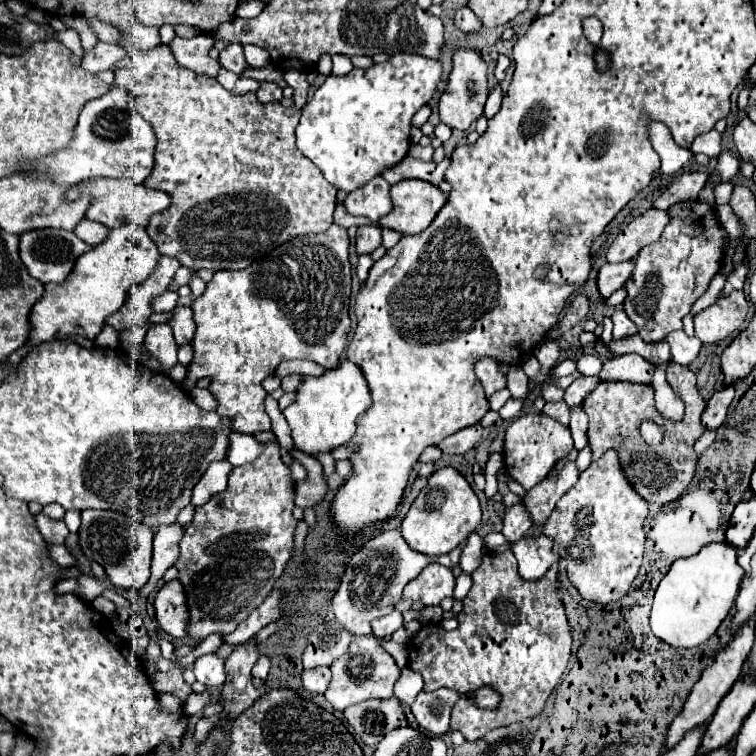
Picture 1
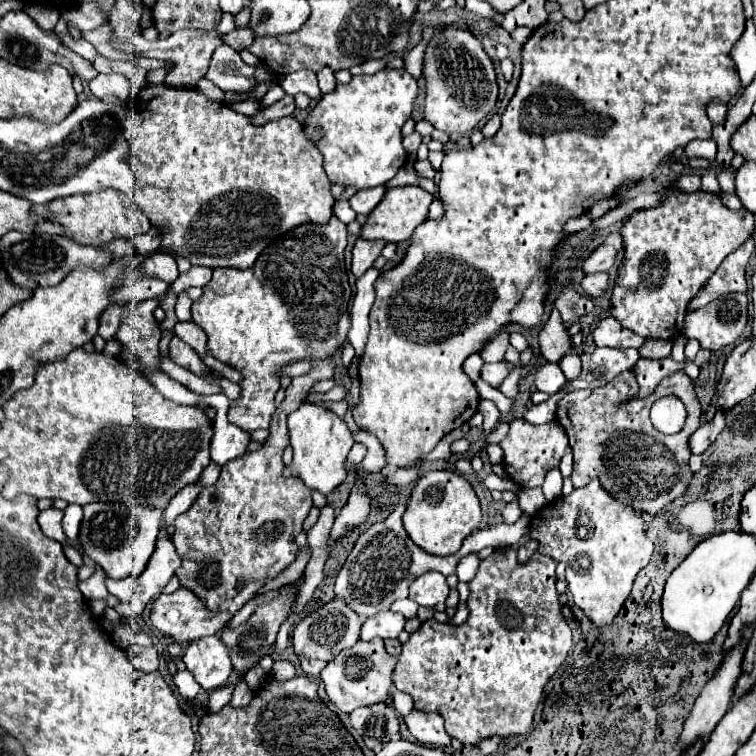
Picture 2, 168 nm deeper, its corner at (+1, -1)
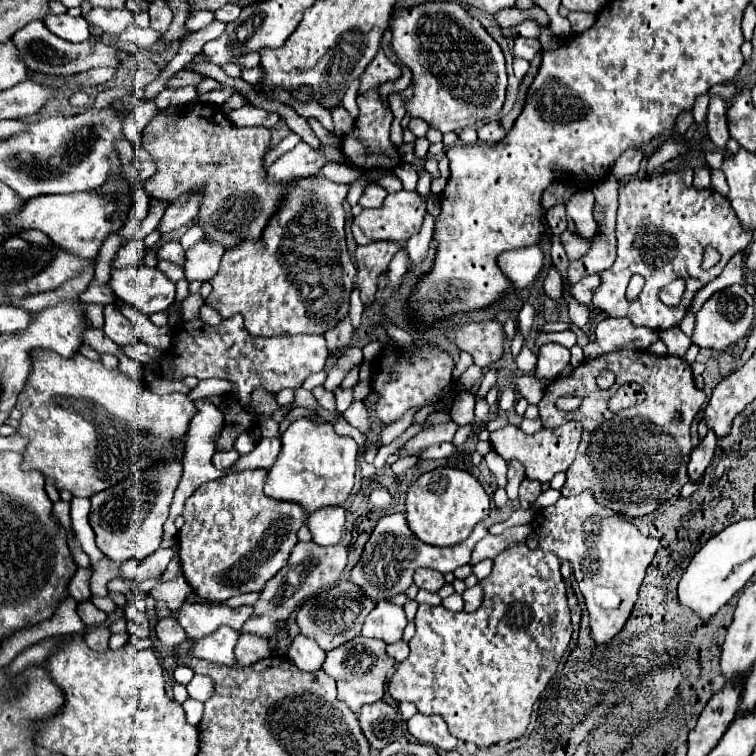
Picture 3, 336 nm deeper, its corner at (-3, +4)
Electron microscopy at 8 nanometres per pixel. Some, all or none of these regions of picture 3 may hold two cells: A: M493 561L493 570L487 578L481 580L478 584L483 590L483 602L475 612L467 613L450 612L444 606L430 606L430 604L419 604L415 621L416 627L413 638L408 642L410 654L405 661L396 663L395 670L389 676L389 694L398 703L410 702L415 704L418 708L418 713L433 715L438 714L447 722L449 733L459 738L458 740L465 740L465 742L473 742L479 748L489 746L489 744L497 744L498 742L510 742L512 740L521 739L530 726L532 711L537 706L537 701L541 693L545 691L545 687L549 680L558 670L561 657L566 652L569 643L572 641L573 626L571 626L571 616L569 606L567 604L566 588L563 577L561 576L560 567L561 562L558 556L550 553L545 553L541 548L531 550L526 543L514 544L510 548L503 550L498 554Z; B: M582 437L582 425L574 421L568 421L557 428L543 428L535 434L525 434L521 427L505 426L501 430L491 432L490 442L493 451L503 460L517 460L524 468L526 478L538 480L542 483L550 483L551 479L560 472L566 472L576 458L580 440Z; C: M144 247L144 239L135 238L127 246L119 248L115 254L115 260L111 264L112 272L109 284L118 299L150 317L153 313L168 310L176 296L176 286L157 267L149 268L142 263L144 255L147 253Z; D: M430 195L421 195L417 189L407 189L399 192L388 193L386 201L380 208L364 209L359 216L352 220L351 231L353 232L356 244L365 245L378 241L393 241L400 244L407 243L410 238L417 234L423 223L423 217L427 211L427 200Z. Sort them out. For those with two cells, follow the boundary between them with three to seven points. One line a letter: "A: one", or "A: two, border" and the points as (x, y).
A: one
B: one
C: two, border (141, 263), (126, 266), (112, 270)
D: one

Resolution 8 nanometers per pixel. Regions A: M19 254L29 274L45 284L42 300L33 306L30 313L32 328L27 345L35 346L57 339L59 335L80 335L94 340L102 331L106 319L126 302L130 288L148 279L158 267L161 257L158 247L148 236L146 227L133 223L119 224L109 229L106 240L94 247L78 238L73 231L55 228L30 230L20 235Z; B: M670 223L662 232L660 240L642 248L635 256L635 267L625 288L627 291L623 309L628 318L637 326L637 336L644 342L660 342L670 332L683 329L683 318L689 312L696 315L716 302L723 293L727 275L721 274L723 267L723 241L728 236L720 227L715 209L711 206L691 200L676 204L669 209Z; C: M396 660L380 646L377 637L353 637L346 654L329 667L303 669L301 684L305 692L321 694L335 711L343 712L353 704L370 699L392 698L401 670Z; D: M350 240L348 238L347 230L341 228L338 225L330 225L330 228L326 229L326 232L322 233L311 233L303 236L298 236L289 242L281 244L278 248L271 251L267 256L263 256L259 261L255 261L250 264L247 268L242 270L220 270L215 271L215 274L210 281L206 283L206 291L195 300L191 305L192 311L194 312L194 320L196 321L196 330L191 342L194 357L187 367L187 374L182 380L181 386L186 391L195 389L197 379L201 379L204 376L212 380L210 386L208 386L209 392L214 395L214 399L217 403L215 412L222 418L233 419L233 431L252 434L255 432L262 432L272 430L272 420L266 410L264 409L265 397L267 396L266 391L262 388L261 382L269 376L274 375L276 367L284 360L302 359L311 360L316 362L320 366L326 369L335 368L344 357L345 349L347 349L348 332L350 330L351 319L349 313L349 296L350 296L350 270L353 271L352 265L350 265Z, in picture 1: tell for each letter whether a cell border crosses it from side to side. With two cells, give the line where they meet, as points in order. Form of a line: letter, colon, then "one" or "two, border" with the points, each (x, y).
A: two, border (90, 246), (75, 262), (62, 282), (48, 282), (45, 284)
B: two, border (720, 272), (710, 281), (706, 290), (691, 305), (690, 311)
C: two, border (329, 667), (330, 681), (324, 694)
D: one

